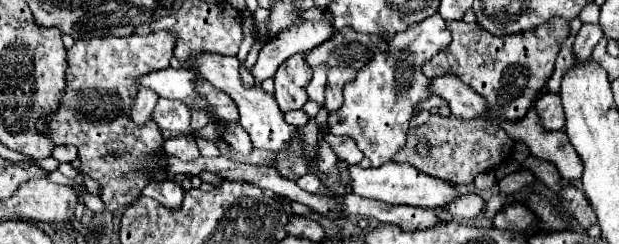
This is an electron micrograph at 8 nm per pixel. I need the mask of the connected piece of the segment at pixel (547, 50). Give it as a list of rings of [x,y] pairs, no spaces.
[[[553,17],[537,29],[507,37],[495,37],[485,29],[479,29],[477,23],[465,21],[447,21],[447,29],[451,31],[453,41],[447,49],[443,49],[443,53],[437,53],[431,61],[427,61],[427,65],[423,65],[423,73],[431,79],[453,73],[487,99],[491,115],[505,121],[517,121],[523,113],[527,113],[539,89],[553,73],[555,59],[561,49],[559,45],[563,45],[571,33],[569,21],[563,17]]]

